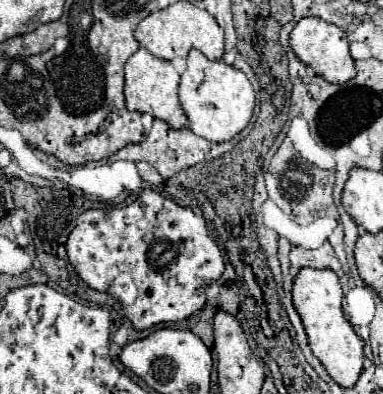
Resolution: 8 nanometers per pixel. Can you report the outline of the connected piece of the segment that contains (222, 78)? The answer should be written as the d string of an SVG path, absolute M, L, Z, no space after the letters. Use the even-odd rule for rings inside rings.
M191 50L187 68L181 74L179 100L189 118L189 128L197 136L209 142L227 142L249 124L255 108L255 90L241 70L235 70L223 60L211 62L199 50Z

